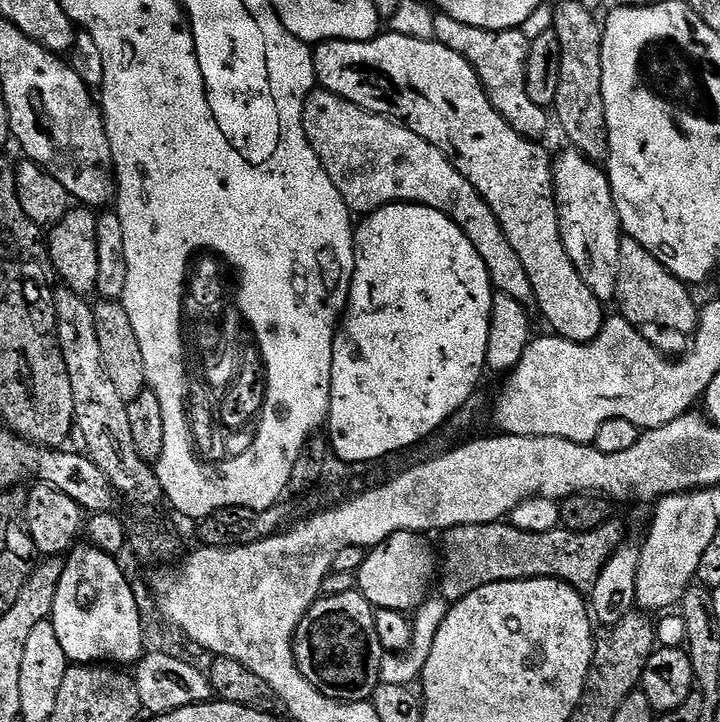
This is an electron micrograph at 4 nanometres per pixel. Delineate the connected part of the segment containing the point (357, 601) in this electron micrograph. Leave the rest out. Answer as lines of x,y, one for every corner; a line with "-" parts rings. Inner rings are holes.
359,590
334,594
317,600
296,627
296,636
292,639
292,645
298,670
302,670
302,674
306,674
306,678
310,681
310,686
314,686
326,698
353,704
359,700
371,701
372,695
376,693
376,687
382,682
380,664
386,655
386,650
380,645
378,638
376,613
377,609
373,608
371,602

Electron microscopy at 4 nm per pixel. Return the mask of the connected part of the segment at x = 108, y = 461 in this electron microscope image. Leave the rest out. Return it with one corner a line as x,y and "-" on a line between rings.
67,290
55,293
56,325
62,358
66,358
66,370
70,373
70,387
74,389
76,422
74,427
82,430
86,437
88,459
106,474
117,497
129,500
132,504
156,504
165,499
156,469
151,463
138,458
138,449
130,434
130,414
128,401
118,395
110,374
102,362
102,346
98,346
98,332
94,326
94,308
85,297

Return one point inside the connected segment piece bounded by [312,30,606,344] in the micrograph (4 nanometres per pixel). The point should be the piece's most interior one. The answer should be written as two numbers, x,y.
431,89

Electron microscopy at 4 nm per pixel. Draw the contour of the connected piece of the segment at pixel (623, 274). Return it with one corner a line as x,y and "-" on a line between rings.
627,238
621,239
620,273
618,274
618,282
616,283
615,303
617,305
620,304
618,312
625,320
637,326
657,324
658,327
669,328
672,332
695,333
698,323
698,304
692,301
692,296
688,292
691,292
689,285
685,284
683,280
678,279
674,274
667,272
642,245

